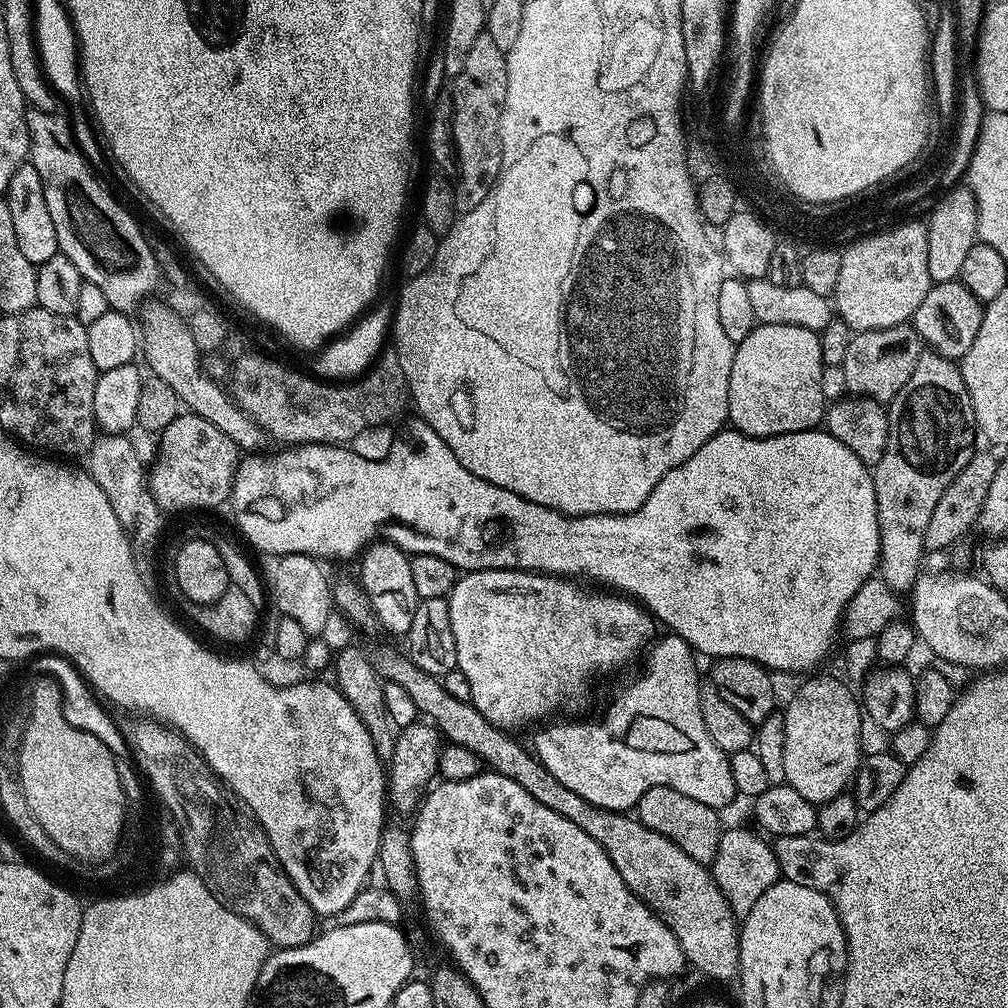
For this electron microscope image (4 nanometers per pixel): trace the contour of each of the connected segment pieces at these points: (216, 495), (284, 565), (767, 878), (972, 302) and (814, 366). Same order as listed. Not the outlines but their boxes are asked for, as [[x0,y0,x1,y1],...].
[[146,414,242,512],[266,554,334,638],[710,827,781,918],[911,279,985,361],[728,323,826,437]]

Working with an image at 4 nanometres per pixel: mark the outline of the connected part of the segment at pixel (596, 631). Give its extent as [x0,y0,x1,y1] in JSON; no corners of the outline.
[447,568,654,730]

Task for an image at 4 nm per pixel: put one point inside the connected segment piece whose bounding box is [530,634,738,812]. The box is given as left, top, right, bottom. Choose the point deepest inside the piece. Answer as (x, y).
(652, 735)

